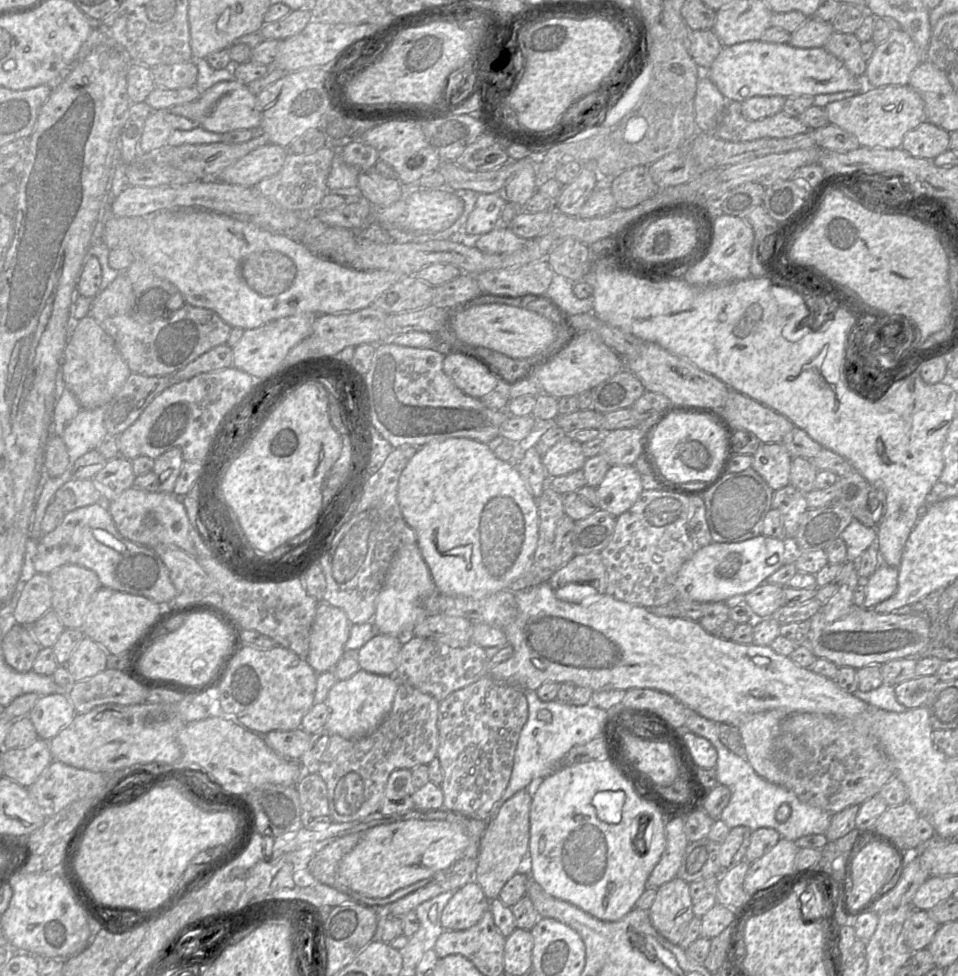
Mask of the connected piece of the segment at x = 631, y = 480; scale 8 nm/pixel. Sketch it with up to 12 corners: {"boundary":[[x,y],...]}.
{"boundary":[[612,465],[596,487],[599,509],[618,517],[642,491],[633,465]]}

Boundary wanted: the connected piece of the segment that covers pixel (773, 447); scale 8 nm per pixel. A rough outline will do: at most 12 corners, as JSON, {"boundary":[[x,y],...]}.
{"boundary":[[761,443],[751,467],[777,491],[789,485],[792,456]]}

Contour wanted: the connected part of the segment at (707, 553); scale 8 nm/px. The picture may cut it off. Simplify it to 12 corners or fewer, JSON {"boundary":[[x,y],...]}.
{"boundary":[[782,539],[697,548],[677,600],[745,596],[784,565]]}

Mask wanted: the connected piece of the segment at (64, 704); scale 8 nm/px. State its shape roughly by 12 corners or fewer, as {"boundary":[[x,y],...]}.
{"boundary":[[67,694],[40,696],[27,717],[50,741],[76,714]]}

